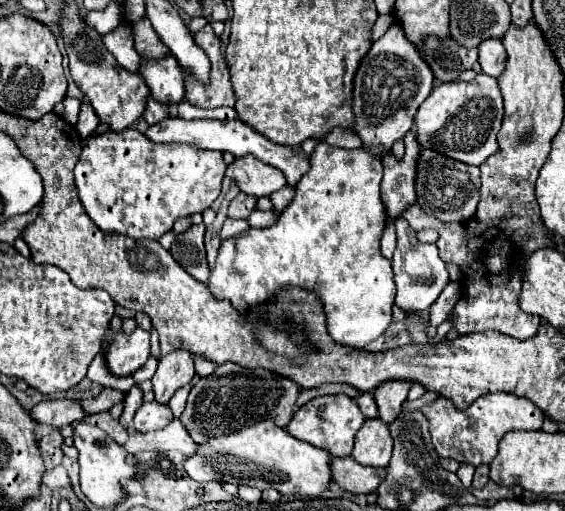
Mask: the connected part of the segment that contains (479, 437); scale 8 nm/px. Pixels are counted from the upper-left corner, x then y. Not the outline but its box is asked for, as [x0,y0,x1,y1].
[422,392,544,467]

